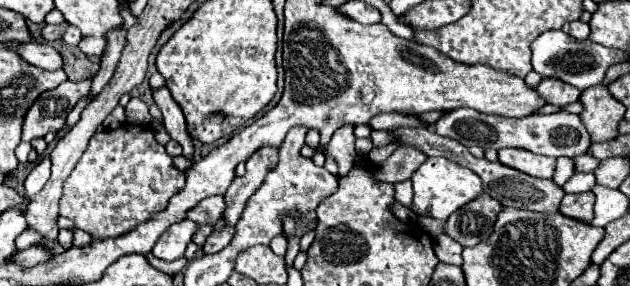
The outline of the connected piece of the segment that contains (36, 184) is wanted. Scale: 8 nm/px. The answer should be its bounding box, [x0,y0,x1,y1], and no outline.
[25,154,51,204]

